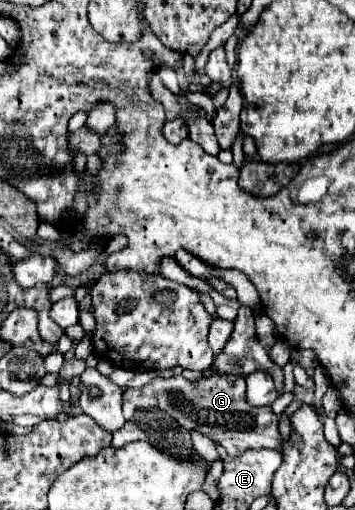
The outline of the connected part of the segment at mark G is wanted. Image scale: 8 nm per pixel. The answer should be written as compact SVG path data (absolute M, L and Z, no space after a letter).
M184 376L156 378L142 388L126 388L122 396L124 416L130 418L136 408L156 406L168 412L180 426L188 430L200 430L214 442L222 444L230 458L240 456L248 448L272 448L282 450L290 438L278 432L278 416L272 408L254 408L246 404L246 378L244 376L212 376L198 382L190 382Z

